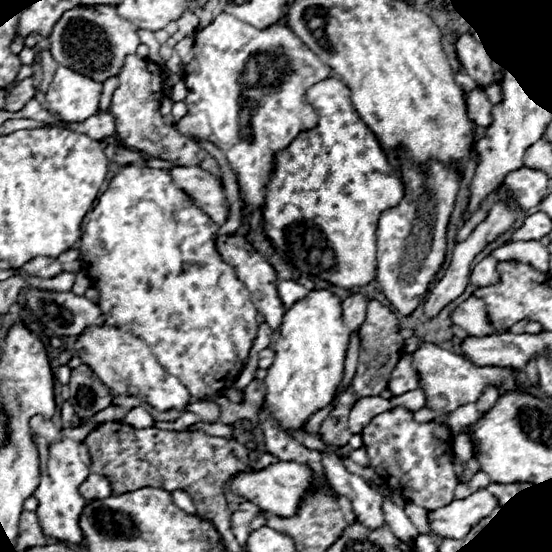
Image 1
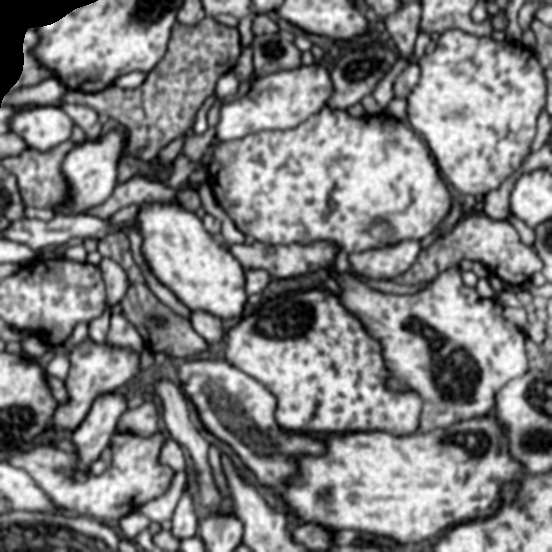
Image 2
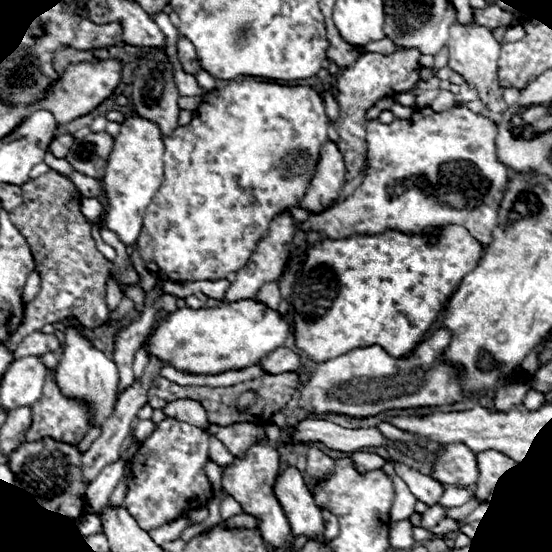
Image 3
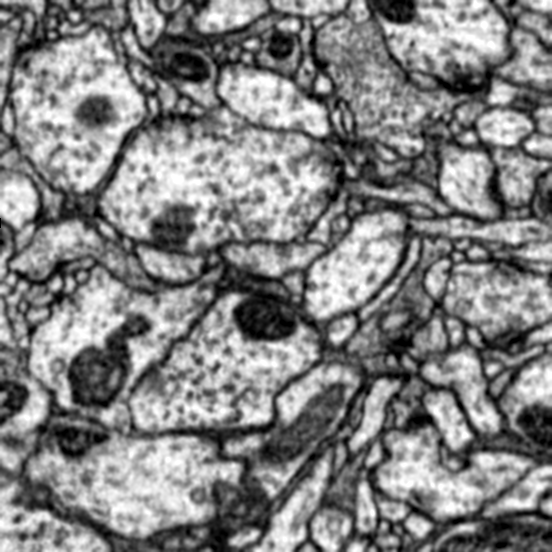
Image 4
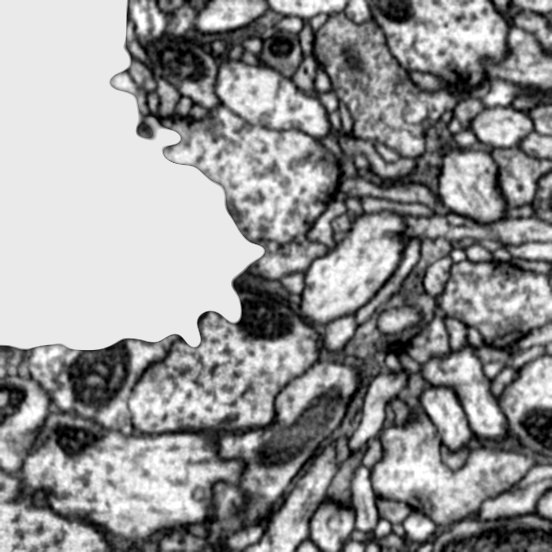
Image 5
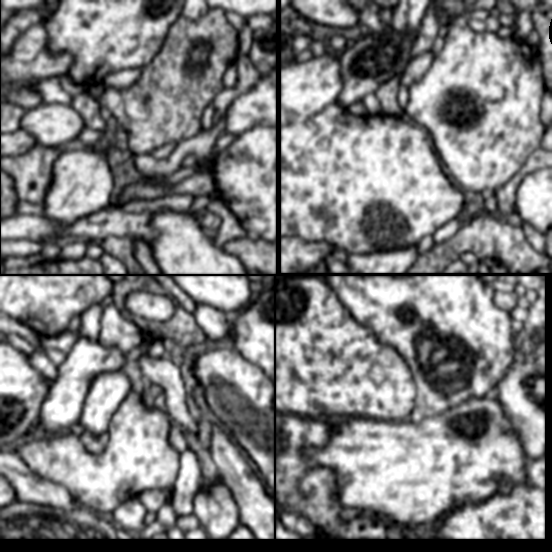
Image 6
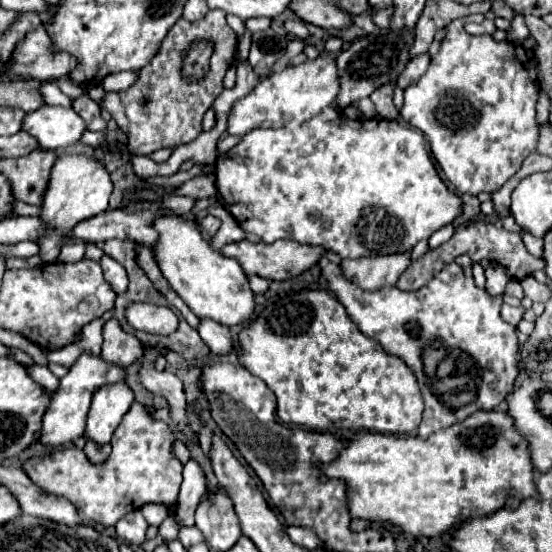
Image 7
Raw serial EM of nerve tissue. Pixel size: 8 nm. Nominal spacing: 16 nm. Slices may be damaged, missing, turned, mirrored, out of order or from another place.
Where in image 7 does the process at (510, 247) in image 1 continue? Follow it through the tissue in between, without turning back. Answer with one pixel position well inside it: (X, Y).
(155, 513)

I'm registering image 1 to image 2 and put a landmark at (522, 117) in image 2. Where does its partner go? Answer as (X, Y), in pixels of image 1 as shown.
(12, 149)

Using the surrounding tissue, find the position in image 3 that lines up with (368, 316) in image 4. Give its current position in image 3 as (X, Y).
(257, 375)

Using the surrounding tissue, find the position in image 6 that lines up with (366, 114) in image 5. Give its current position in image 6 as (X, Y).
(186, 111)

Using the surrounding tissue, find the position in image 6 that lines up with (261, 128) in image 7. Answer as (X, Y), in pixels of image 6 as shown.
(262, 125)

